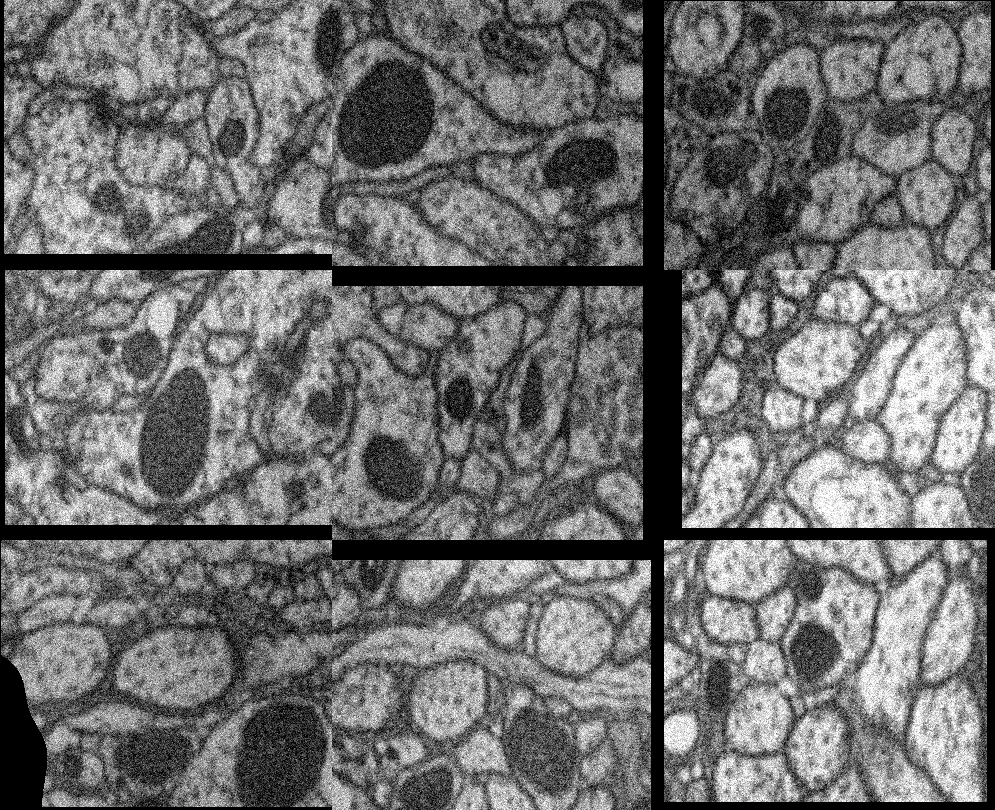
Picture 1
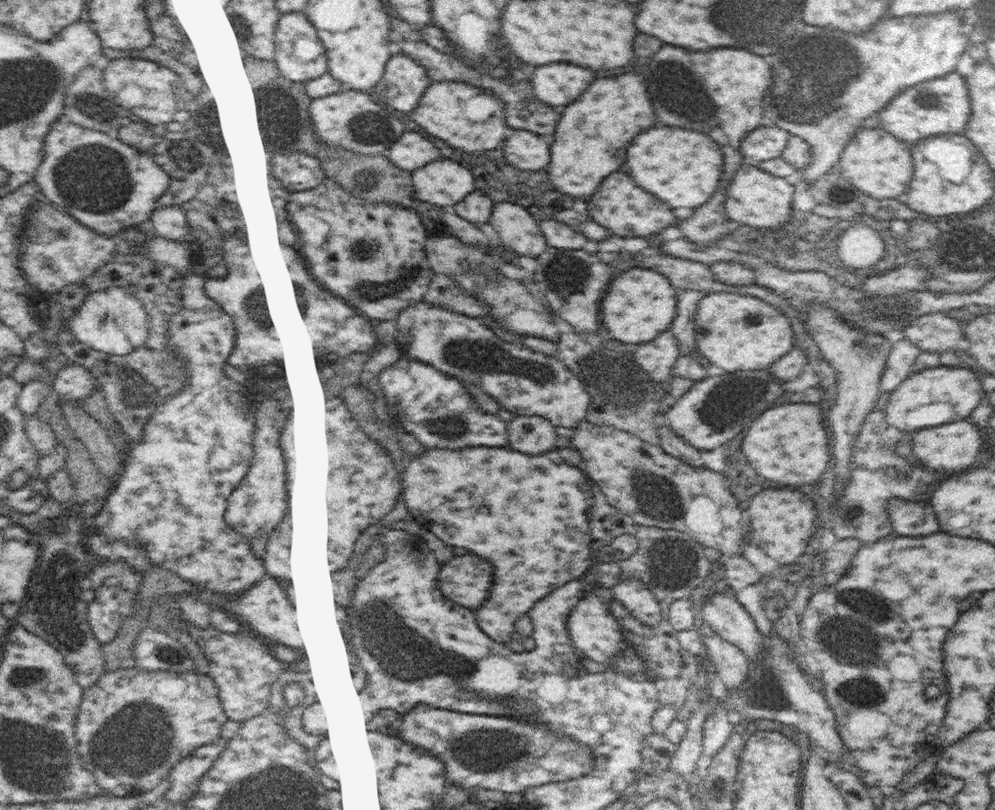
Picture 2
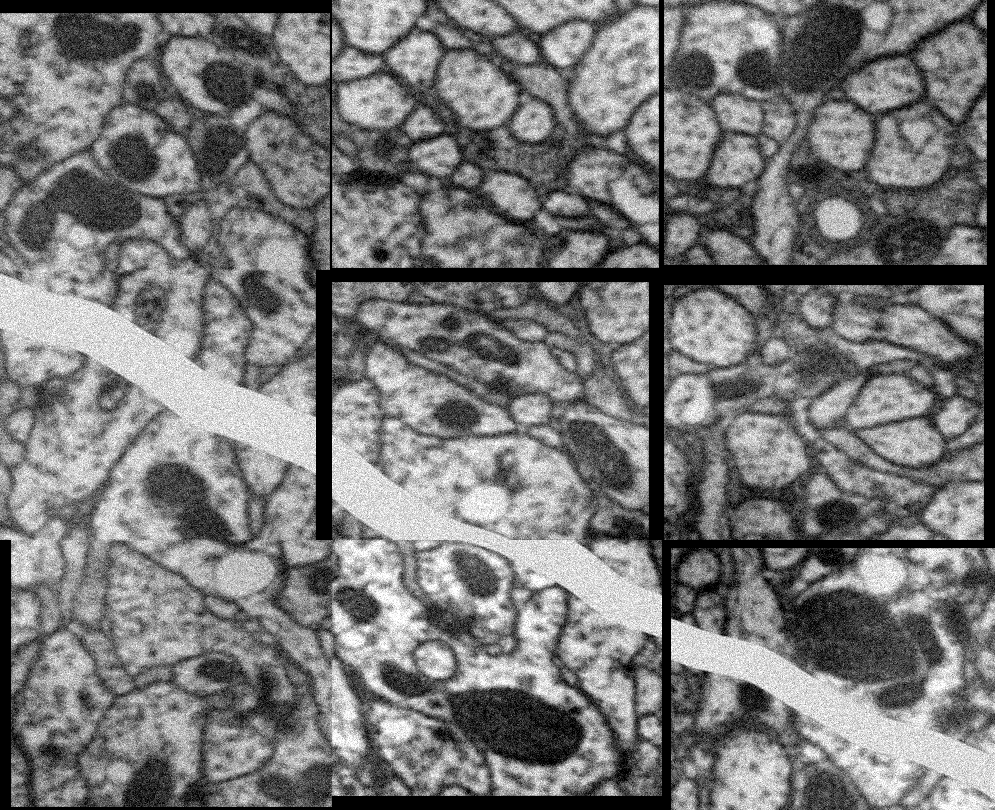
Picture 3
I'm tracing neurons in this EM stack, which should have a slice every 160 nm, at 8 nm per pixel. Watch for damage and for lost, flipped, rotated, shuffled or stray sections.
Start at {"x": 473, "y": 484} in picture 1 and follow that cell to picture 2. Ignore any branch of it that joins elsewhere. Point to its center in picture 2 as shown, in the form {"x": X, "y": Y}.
{"x": 531, "y": 435}

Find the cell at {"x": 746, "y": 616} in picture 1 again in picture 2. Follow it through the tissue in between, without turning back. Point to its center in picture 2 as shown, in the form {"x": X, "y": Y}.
{"x": 759, "y": 200}

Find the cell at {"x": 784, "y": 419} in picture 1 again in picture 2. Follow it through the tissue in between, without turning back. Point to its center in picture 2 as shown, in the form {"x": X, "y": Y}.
{"x": 525, "y": 150}

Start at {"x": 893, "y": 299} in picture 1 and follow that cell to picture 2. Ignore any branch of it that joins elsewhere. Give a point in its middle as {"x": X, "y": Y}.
{"x": 348, "y": 10}

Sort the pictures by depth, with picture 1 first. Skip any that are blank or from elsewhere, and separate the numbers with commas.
1, 3, 2

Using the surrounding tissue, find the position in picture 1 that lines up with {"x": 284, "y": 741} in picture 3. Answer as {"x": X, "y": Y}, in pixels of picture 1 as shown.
{"x": 159, "y": 187}

